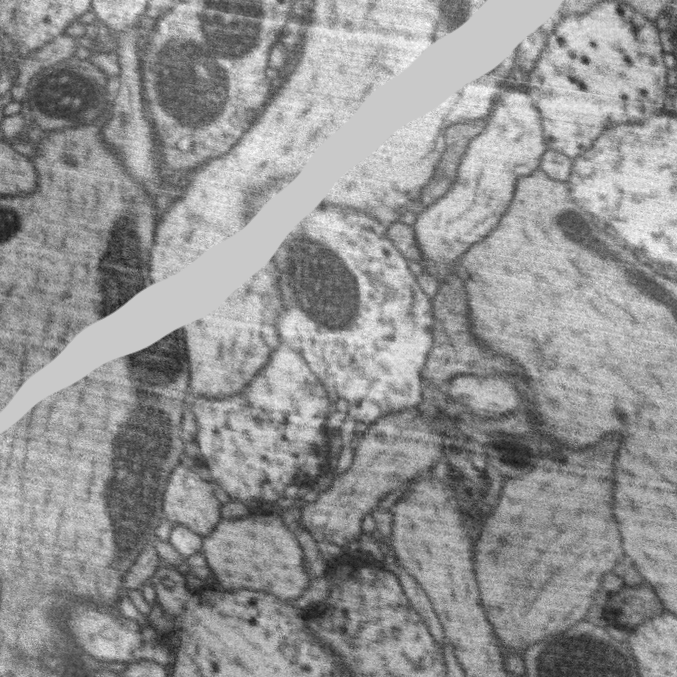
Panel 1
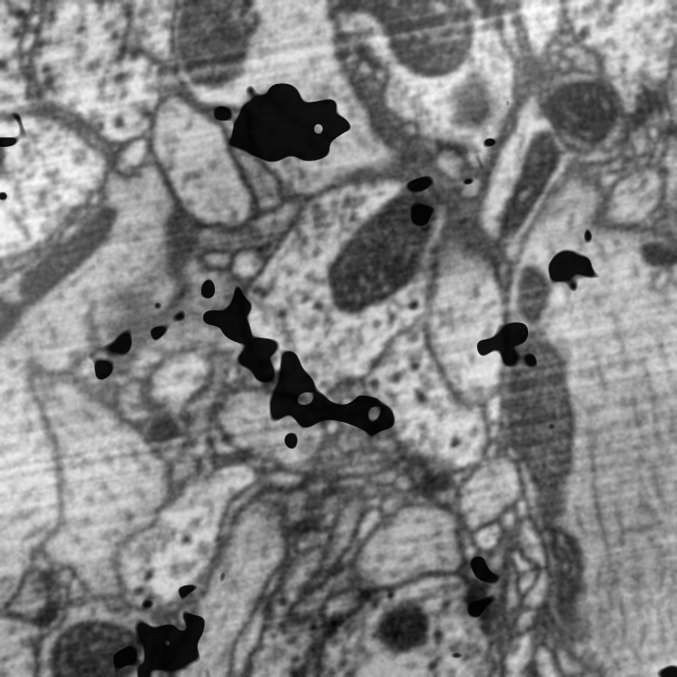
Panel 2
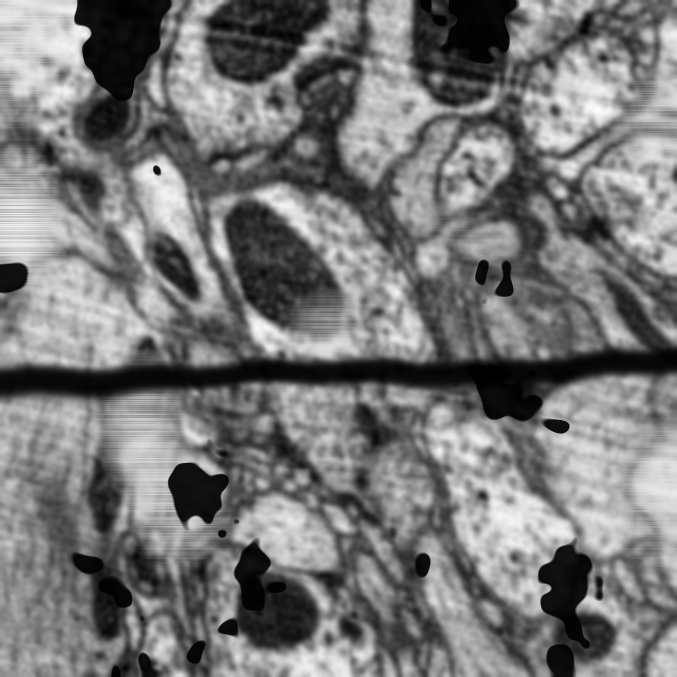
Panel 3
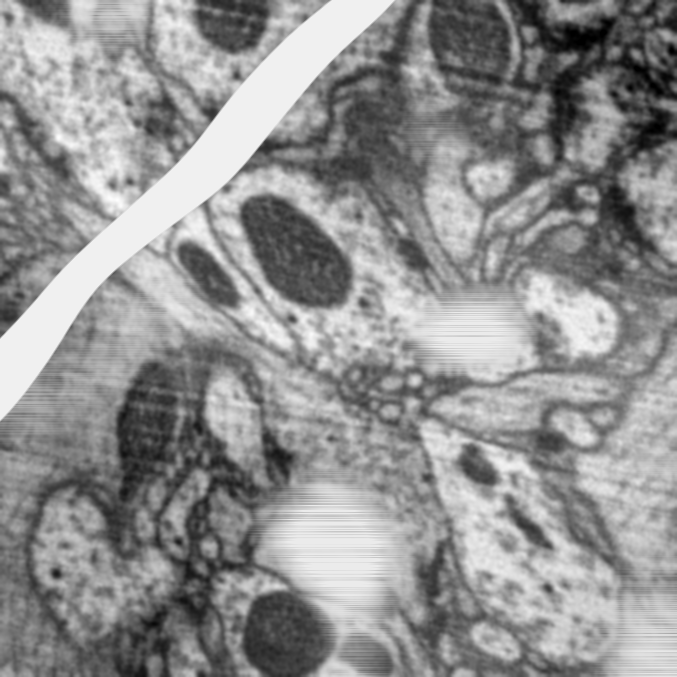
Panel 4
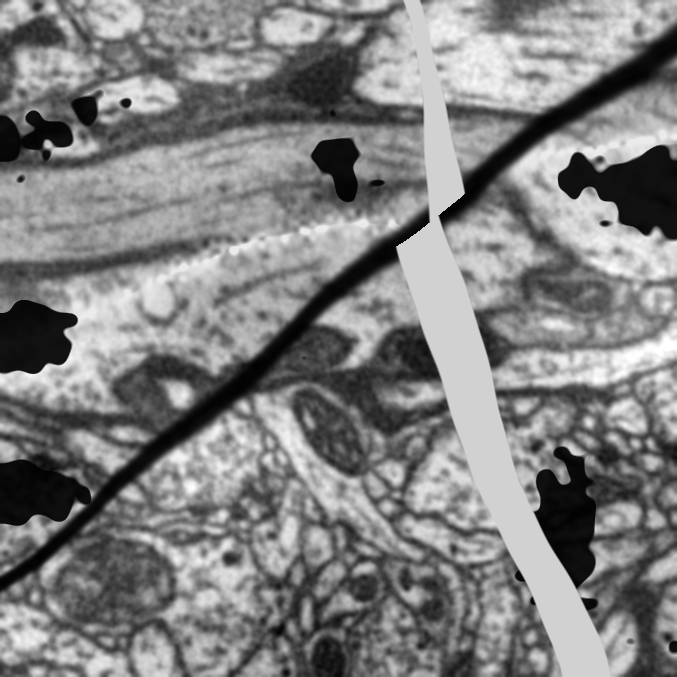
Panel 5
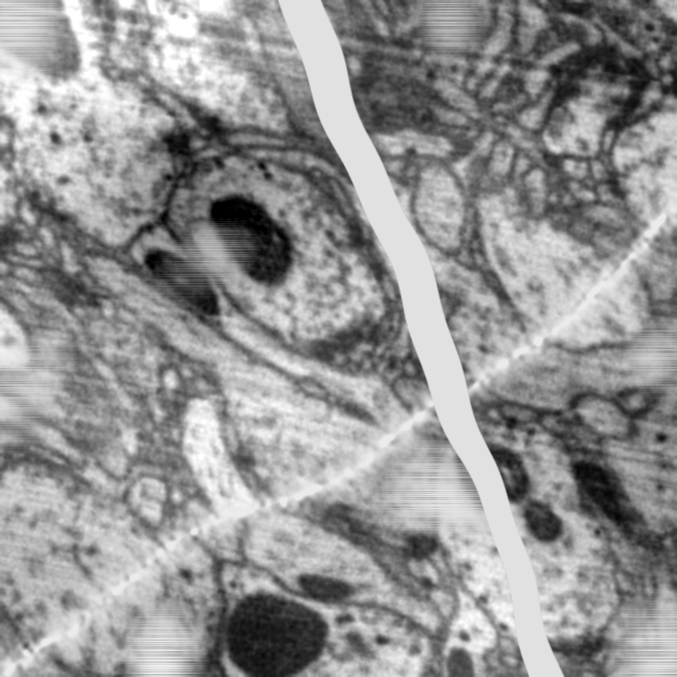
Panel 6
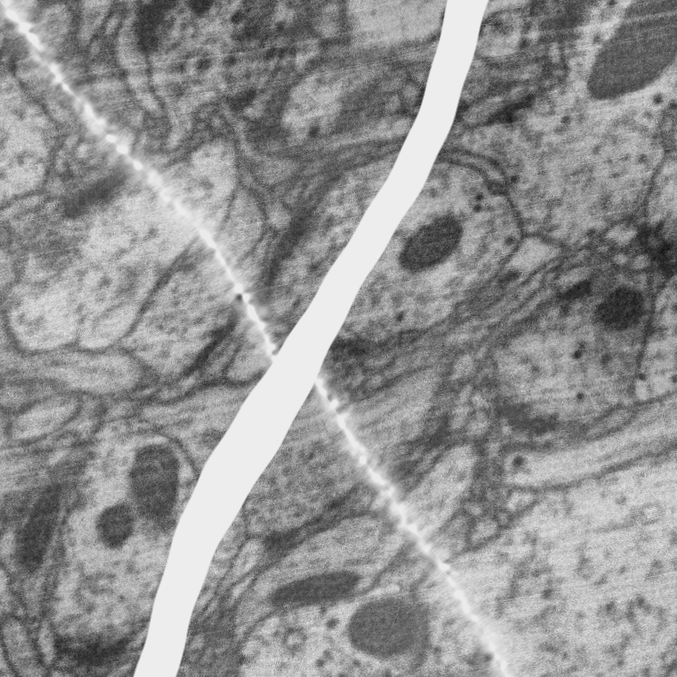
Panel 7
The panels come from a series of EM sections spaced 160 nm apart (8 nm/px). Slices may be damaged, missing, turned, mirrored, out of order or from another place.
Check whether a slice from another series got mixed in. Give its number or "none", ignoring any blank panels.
5

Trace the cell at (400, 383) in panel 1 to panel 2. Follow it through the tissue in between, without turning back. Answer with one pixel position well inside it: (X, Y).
(354, 270)

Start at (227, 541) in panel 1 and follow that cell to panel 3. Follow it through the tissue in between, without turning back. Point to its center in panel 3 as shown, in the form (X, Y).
(276, 524)

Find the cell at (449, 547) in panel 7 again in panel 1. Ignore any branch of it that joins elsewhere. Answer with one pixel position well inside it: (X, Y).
(191, 504)

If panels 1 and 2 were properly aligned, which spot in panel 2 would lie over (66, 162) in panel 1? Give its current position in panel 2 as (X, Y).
(594, 183)

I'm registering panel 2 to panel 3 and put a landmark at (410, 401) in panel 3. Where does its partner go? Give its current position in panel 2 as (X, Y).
(264, 437)

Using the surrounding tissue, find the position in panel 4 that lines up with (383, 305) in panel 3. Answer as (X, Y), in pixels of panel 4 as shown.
(409, 301)

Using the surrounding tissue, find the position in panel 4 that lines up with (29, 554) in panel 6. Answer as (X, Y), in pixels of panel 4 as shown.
(59, 560)

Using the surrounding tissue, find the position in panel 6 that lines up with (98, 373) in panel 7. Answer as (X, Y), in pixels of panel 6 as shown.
(574, 380)

